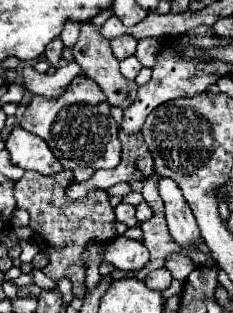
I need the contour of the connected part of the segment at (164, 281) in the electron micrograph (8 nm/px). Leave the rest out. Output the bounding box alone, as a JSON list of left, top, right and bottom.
[144,268,172,290]

